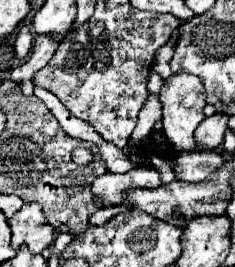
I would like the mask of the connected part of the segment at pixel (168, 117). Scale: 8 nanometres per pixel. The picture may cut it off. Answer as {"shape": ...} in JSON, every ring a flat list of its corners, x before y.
{"shape":[[186,71,180,73,172,73,160,91,160,103,162,103,162,123,164,123,164,133,170,139,172,145,176,145,178,151,194,151,196,139,194,139,194,131,200,125,204,115,204,107,206,107,206,93,204,93,204,85,200,77,194,77]]}

